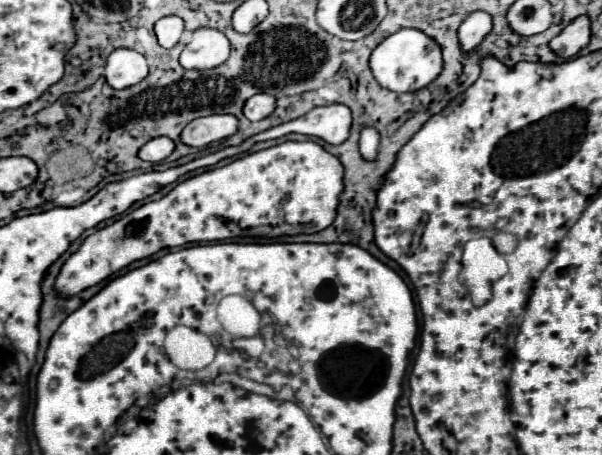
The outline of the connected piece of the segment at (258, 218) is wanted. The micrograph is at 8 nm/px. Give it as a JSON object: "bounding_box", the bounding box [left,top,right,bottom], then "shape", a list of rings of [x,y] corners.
{"bounding_box":[54,141,344,297],"shape":[[[284,141],[276,147],[258,153],[248,153],[246,157],[236,159],[224,167],[204,171],[202,175],[178,183],[160,201],[150,201],[126,213],[124,217],[116,219],[112,225],[106,225],[88,235],[78,247],[78,251],[72,253],[60,267],[54,289],[58,297],[74,297],[84,289],[98,285],[100,281],[108,279],[112,273],[128,267],[134,261],[150,257],[160,249],[180,247],[186,243],[248,236],[274,238],[280,235],[322,231],[336,217],[336,207],[340,203],[340,193],[344,189],[342,179],[344,179],[344,165],[340,163],[340,159],[324,151],[324,147],[316,141]]]}

